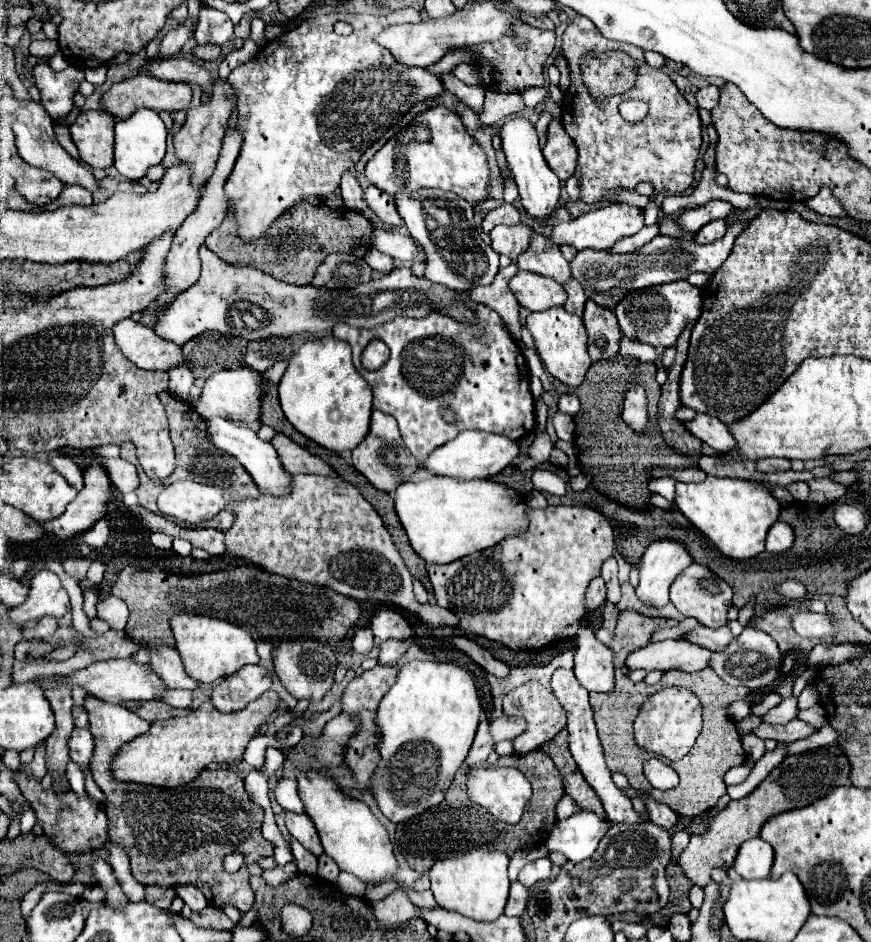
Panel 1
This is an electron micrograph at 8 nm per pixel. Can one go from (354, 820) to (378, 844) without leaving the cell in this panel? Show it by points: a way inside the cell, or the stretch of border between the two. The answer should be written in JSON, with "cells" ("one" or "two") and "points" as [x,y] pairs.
{"cells":"one","points":[[378,836]]}

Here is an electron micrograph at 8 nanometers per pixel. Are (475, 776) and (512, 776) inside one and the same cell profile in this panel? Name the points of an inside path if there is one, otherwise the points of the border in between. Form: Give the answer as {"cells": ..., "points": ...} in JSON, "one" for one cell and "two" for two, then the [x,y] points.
{"cells":"one","points":[[504,789]]}

